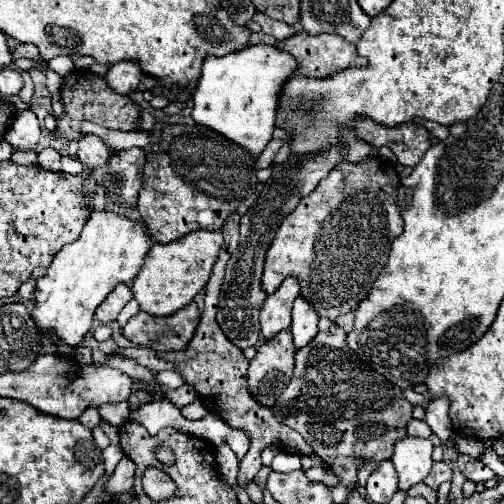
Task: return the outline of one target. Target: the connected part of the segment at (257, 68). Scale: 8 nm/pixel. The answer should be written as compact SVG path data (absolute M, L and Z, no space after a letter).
M252 44L226 56L208 54L194 92L192 118L196 118L198 124L230 138L232 142L246 146L246 150L250 150L250 154L256 158L272 138L282 88L296 70L296 58L270 44Z

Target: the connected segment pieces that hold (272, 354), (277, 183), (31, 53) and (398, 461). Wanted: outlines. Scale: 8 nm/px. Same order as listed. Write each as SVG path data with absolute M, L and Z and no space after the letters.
M282 330L272 340L266 340L248 368L248 388L264 406L274 406L282 390L288 386L294 370L292 332Z
M332 144L330 148L316 152L316 154L304 154L304 156L290 156L282 164L272 166L272 176L264 184L264 190L256 204L242 216L240 220L240 244L236 252L232 254L228 266L224 284L220 288L220 302L218 302L218 324L226 338L234 342L238 348L256 346L260 340L260 322L258 312L262 308L262 302L266 298L266 292L262 290L260 278L264 268L264 258L268 252L270 242L276 236L278 226L282 220L298 206L298 202L308 196L322 178L330 174L344 158L346 158L348 146L346 144Z
M22 44L22 46L18 46L12 54L14 54L14 58L30 58L30 60L40 58L38 48L36 48L36 46L32 46L32 44Z
M406 436L394 444L392 462L400 478L400 490L408 490L430 474L430 468L434 464L432 450L434 444L430 438Z

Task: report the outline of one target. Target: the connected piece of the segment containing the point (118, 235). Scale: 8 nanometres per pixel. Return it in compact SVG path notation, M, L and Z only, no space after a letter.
M94 210L82 234L78 236L78 240L62 246L62 250L54 254L52 264L46 268L46 274L38 280L36 292L34 292L36 304L34 304L34 314L32 314L36 324L42 330L54 330L66 344L76 346L84 338L84 334L90 330L92 320L94 320L94 310L114 290L116 284L130 282L138 274L138 270L142 268L142 258L152 248L152 244L154 240L150 238L148 230L138 220L130 220L128 216L122 216L110 210L100 210L100 212Z

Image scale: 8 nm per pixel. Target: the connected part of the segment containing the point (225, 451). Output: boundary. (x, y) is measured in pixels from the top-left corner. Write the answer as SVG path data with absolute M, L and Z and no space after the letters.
M218 446L216 448L216 460L218 460L218 470L220 474L230 482L236 484L236 474L238 474L238 458L232 454L228 446Z

